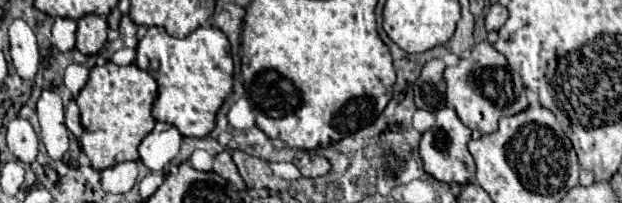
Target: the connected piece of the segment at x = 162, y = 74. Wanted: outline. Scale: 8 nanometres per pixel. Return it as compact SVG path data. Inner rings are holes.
M150 27L146 37L138 43L136 53L136 65L144 71L148 71L150 59L160 61L160 69L150 71L158 83L158 99L152 117L174 125L182 137L208 137L216 127L218 109L234 87L232 49L226 35L216 27L198 27L192 35L178 39L168 35L162 27Z

